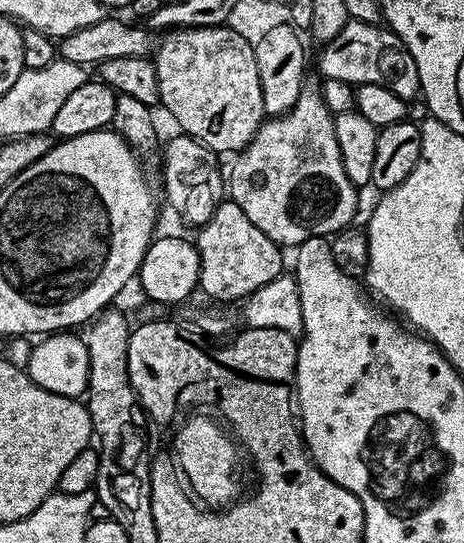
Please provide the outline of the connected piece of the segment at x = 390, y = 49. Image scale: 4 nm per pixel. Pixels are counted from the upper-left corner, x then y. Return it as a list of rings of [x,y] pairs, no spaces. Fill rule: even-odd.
[[[348,19],[342,30],[326,41],[322,48],[323,53],[319,56],[320,77],[352,86],[385,86],[385,90],[393,90],[397,98],[408,102],[420,95],[417,62],[413,62],[413,54],[409,54],[405,42],[401,42],[401,38],[397,38],[397,34],[382,23]]]

